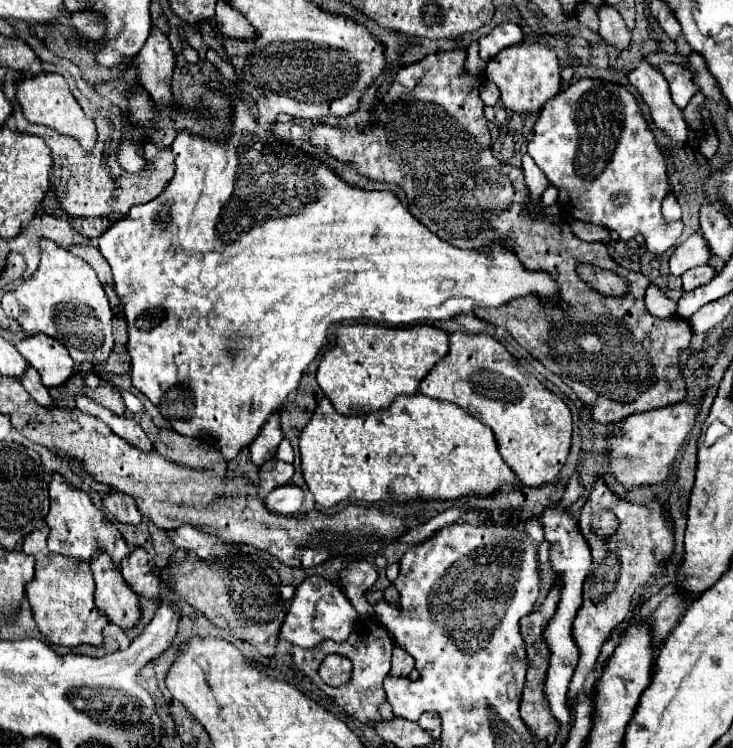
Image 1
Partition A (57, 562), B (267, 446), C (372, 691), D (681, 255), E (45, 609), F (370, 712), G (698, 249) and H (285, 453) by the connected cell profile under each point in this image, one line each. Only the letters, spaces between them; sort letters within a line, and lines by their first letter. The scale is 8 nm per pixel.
A E
B
C F
D G
H

